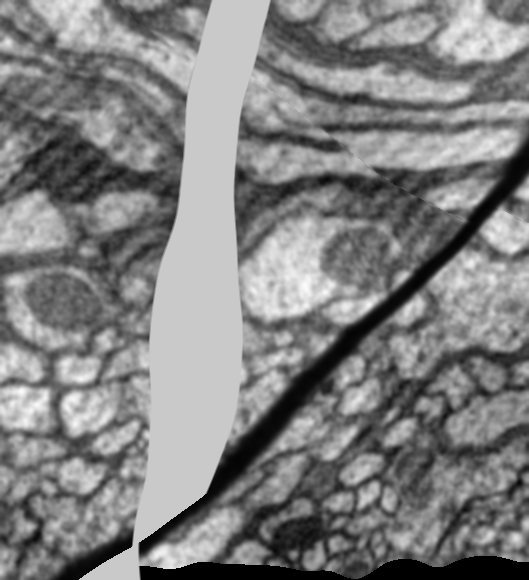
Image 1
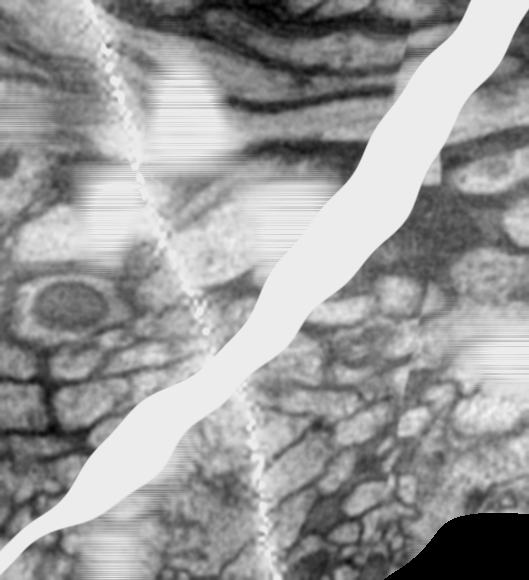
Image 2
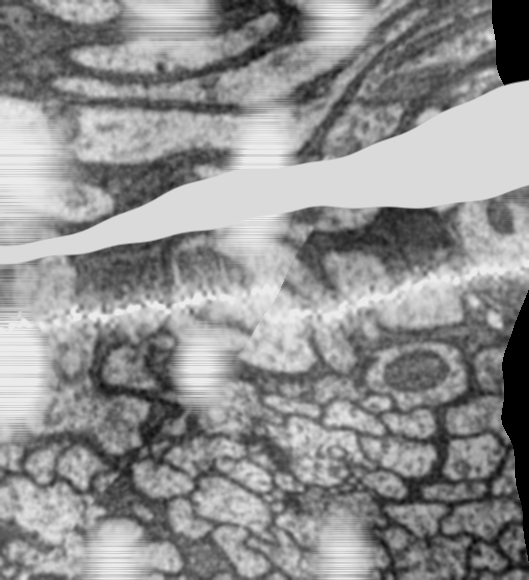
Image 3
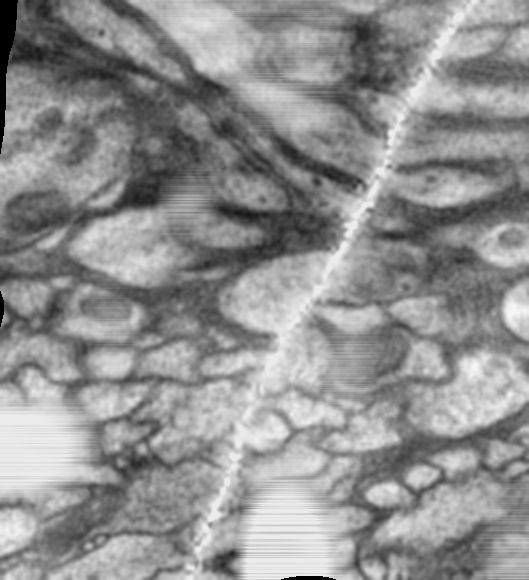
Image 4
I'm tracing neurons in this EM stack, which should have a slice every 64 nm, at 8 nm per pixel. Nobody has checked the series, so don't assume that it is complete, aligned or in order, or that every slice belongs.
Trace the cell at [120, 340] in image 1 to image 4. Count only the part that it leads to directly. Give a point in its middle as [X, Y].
[148, 339]

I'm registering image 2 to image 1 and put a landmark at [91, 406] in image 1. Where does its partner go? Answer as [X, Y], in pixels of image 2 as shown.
[83, 401]

